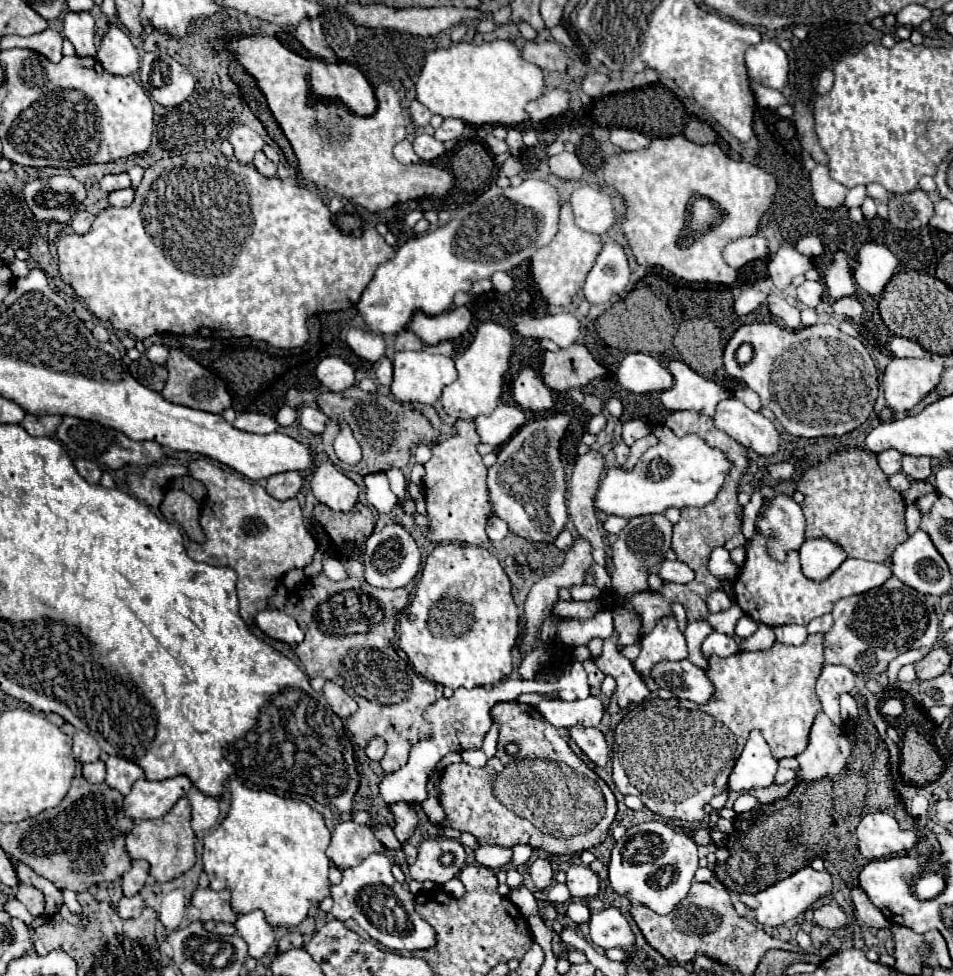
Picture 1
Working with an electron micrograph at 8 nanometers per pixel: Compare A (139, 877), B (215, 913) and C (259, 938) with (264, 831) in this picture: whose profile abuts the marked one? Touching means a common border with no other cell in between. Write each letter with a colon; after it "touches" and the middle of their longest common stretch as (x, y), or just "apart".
A: apart
B: touches (230, 897)
C: touches (264, 915)

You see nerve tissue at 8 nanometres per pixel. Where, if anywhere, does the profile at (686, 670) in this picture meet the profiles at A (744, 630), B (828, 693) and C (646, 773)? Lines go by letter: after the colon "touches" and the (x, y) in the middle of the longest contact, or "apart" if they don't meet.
A: apart
B: apart
C: touches (696, 702)

